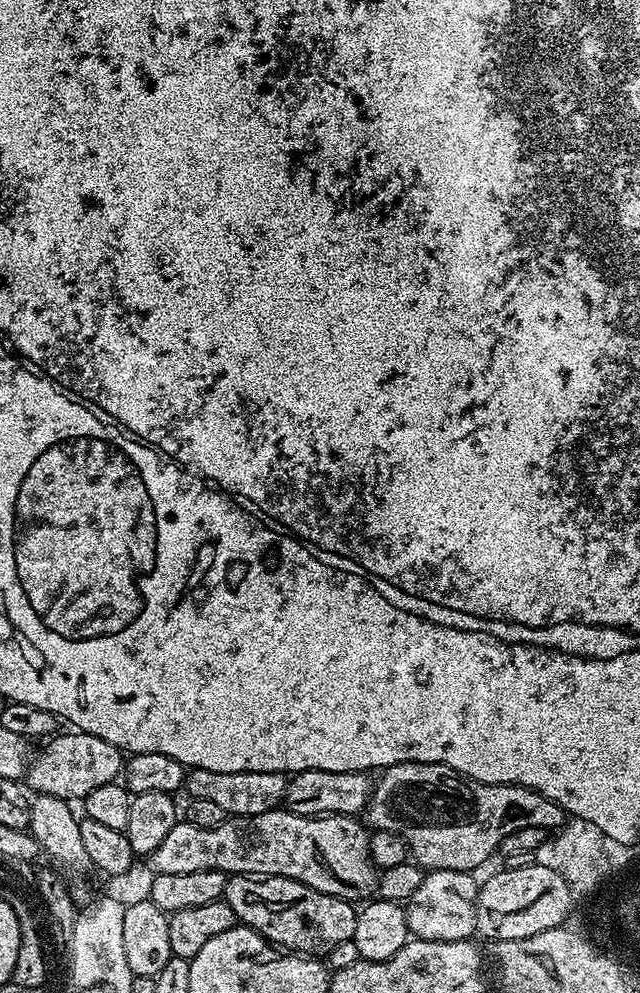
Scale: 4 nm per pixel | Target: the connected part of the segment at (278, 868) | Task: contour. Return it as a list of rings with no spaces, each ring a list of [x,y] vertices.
[[[281,806],[270,810],[266,814],[258,814],[257,816],[228,816],[222,822],[222,826],[214,826],[214,830],[202,830],[202,826],[190,826],[186,822],[177,822],[174,830],[170,830],[170,834],[166,834],[166,839],[159,844],[158,850],[154,850],[146,857],[146,864],[148,864],[149,873],[152,874],[194,874],[197,870],[218,870],[225,874],[239,874],[242,876],[281,876],[282,878],[302,882],[322,894],[330,894],[353,902],[364,902],[376,892],[378,869],[370,854],[370,846],[368,845],[369,829],[363,823],[360,825],[358,821],[359,819],[356,816],[303,816],[302,814],[289,812],[287,808]]]

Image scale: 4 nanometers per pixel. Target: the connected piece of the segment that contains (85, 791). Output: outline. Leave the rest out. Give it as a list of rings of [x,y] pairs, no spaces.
[[[68,730],[65,736],[53,735],[44,745],[45,748],[41,752],[39,749],[38,755],[28,765],[26,784],[33,793],[80,802],[90,794],[90,790],[115,784],[121,779],[125,757],[119,748],[110,746],[110,742],[102,738],[79,730]]]

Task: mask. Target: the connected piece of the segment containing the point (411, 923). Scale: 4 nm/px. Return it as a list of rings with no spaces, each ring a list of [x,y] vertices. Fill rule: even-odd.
[[[434,870],[425,875],[422,886],[404,904],[408,931],[418,940],[458,942],[472,940],[476,931],[476,899],[480,893],[472,872]]]

